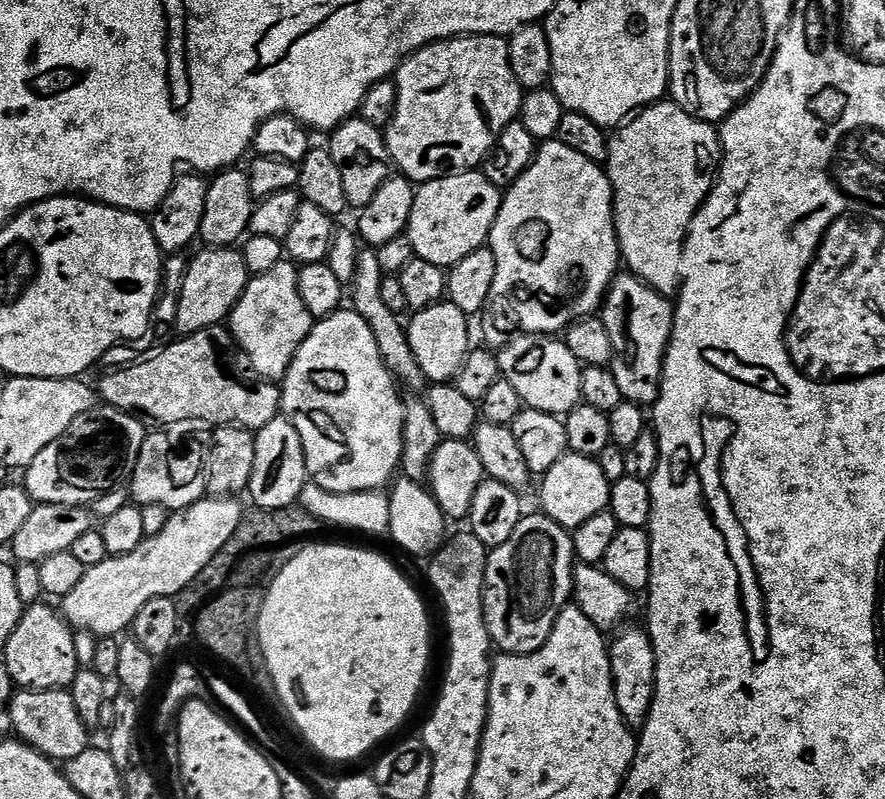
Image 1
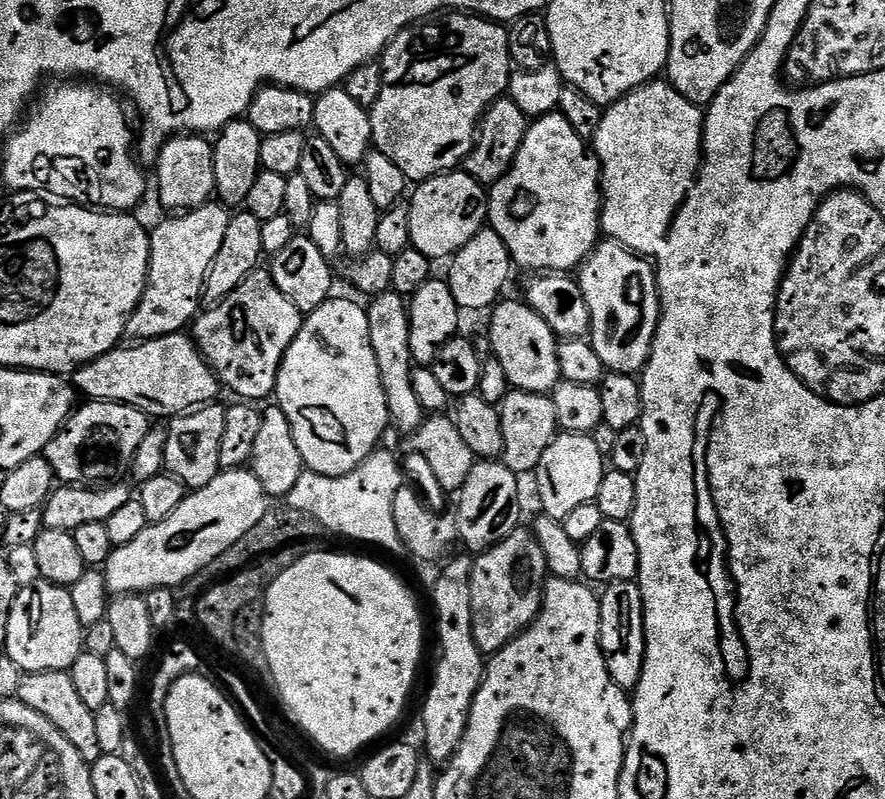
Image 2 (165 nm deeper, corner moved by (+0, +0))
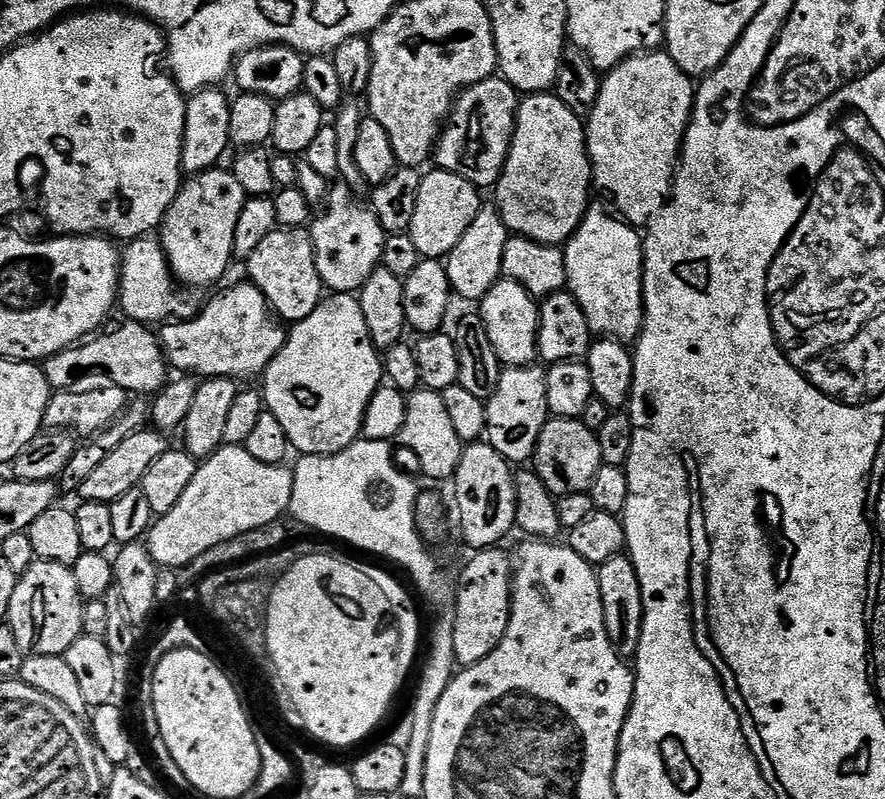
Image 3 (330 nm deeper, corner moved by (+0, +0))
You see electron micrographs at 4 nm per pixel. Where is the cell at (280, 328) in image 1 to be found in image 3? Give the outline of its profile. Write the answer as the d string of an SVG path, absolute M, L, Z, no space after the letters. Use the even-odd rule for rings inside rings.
M243 283L221 287L221 292L205 308L203 305L192 319L168 322L159 329L164 359L175 371L177 368L177 373L195 374L200 378L226 376L243 382L247 376L263 374L282 350L285 325L269 308L262 290L254 283Z

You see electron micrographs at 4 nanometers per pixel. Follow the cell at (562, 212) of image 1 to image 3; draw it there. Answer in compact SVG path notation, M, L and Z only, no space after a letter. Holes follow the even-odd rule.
M537 92L525 95L516 110L516 129L512 135L512 145L500 180L494 185L495 192L494 206L500 211L502 222L509 233L525 236L539 244L567 244L589 210L588 195L594 192L585 121L575 116L567 106L562 106L562 102L554 94Z

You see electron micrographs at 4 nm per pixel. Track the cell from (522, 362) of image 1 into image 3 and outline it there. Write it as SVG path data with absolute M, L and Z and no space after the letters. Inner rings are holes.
M502 278L479 301L478 314L490 334L490 343L498 354L501 365L510 368L527 368L537 359L536 335L540 325L540 309L537 301L517 280Z

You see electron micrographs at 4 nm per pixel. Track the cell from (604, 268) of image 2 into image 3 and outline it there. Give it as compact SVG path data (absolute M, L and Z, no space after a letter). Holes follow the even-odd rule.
M589 207L578 230L563 245L567 291L572 293L578 306L582 306L582 314L586 314L586 322L593 334L600 338L632 342L644 327L642 236L627 220L605 208Z

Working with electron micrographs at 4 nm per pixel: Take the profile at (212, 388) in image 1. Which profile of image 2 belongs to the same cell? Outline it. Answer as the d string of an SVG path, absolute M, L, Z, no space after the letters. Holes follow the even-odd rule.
M188 334L163 336L157 340L142 340L125 346L111 348L106 354L94 358L90 363L83 364L74 373L74 388L89 401L105 400L115 404L128 404L139 412L144 412L149 418L168 416L175 418L187 414L203 405L211 404L222 392L220 377L212 371L200 349L196 347L195 339Z

